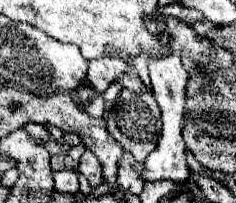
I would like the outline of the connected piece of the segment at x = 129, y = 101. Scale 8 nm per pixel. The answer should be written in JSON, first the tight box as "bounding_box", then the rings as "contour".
{"bounding_box":[107,88,161,162],"contour":[[[125,88],[121,92],[121,96],[113,102],[113,108],[109,110],[107,130],[123,146],[125,152],[131,152],[135,156],[135,160],[145,162],[147,154],[151,154],[155,150],[157,140],[161,138],[161,110],[155,102],[153,90],[147,88],[145,92],[139,94],[139,92]]]}

